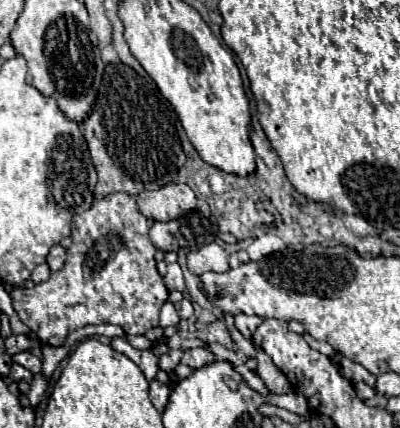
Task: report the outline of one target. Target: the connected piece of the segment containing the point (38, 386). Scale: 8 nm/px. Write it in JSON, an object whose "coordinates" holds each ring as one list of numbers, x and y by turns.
{"coordinates":[[37,374,37,376,33,378,31,390,29,390,29,394,27,394,27,398,29,398,29,402,31,402,31,408,35,408,35,406,41,402,45,390,47,390,47,378,41,376,41,374]]}

